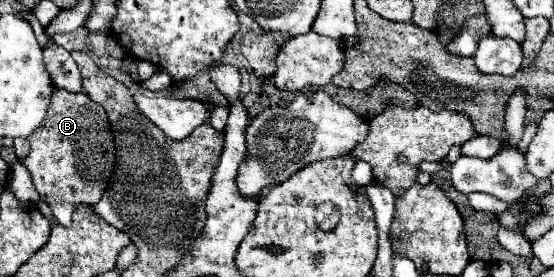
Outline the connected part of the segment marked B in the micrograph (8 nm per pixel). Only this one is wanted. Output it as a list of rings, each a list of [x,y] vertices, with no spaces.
[[[56,89],[40,129],[28,137],[28,143],[30,151],[20,163],[30,171],[40,199],[50,205],[60,225],[72,223],[72,211],[78,203],[100,201],[114,167],[114,137],[108,115],[98,103],[84,93]]]

